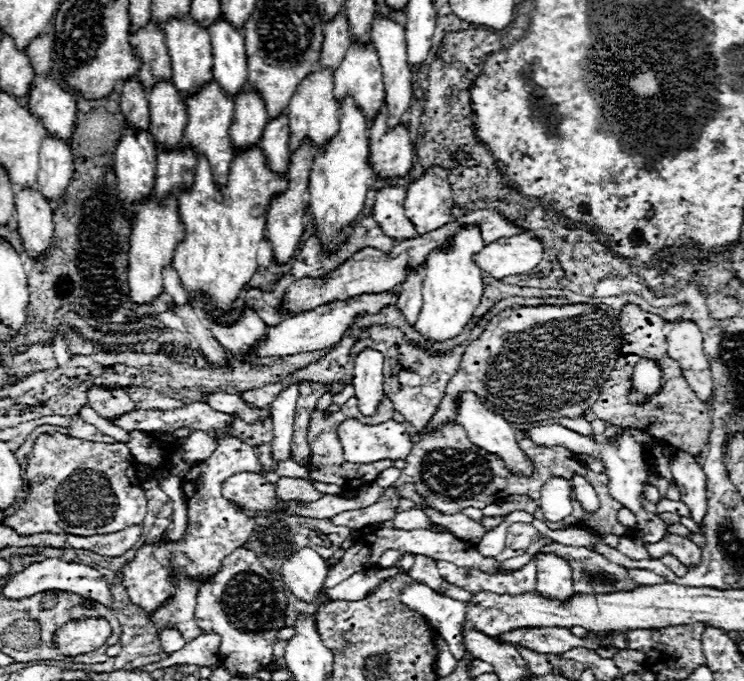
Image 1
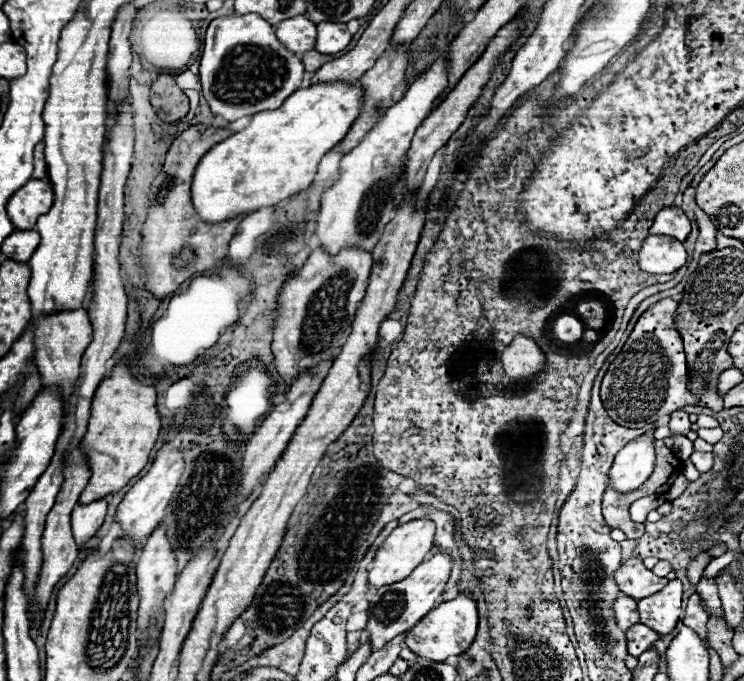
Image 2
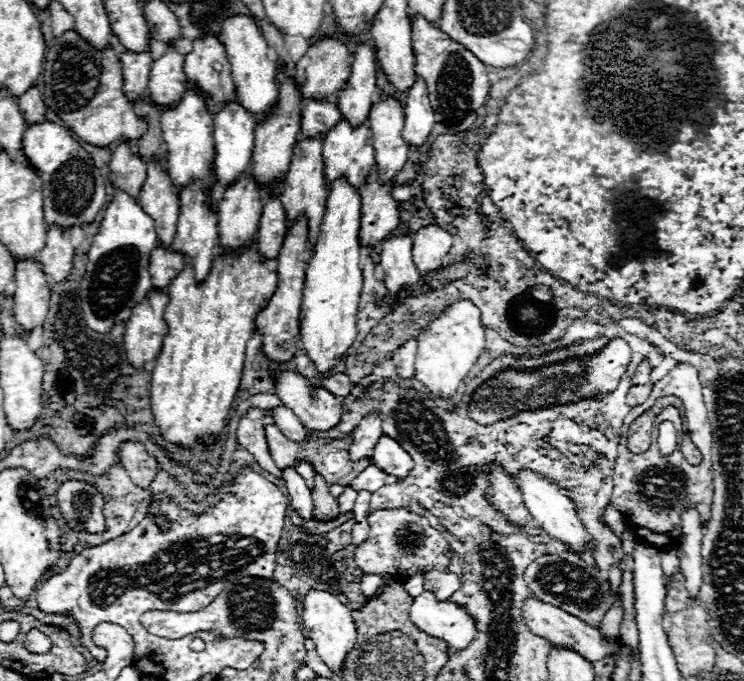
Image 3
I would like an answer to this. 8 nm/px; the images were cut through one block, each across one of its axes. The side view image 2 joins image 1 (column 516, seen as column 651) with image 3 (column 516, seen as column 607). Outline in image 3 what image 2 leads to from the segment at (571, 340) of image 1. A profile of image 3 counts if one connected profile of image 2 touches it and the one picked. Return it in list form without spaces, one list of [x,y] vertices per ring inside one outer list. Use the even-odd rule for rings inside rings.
[[[614,338],[598,356],[588,360],[568,360],[562,364],[544,366],[534,374],[506,370],[492,378],[490,382],[482,384],[472,398],[472,404],[468,408],[470,418],[474,418],[480,424],[494,424],[502,418],[512,416],[518,410],[526,408],[538,408],[546,404],[566,404],[570,400],[576,400],[580,396],[592,396],[592,394],[606,394],[612,392],[618,386],[620,376],[626,372],[626,366],[630,362],[630,346]]]

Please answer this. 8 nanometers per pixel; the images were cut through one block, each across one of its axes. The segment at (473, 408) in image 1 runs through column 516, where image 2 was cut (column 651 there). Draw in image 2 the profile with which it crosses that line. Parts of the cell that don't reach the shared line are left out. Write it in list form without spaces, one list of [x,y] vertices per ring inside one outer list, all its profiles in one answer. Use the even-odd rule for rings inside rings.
[[[636,438],[628,442],[614,458],[608,472],[608,484],[618,494],[630,494],[640,488],[654,470],[652,438]]]

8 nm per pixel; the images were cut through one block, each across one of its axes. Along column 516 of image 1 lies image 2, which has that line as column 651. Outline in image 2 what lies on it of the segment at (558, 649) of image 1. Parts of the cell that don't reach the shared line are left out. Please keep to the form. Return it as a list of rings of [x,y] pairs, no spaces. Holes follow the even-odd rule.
[[[634,624],[634,626],[630,626],[630,628],[626,630],[628,654],[638,658],[638,656],[640,656],[642,652],[646,652],[658,638],[660,638],[660,636],[658,636],[654,630],[646,628],[644,624]]]

